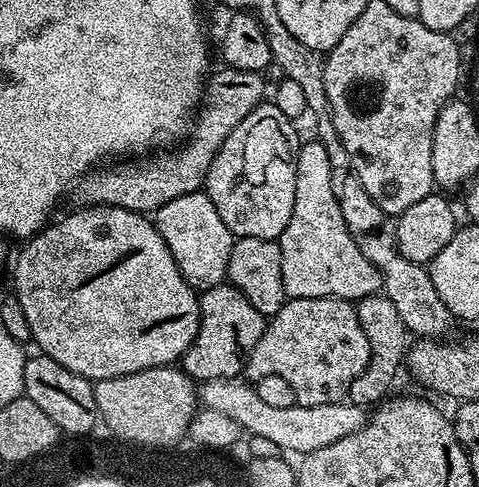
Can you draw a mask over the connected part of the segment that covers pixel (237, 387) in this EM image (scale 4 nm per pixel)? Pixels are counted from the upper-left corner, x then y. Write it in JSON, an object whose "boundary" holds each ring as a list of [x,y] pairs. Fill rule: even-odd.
{"boundary":[[[242,378],[207,380],[198,388],[198,399],[202,408],[211,408],[220,414],[225,414],[227,418],[232,418],[232,422],[236,422],[242,428],[243,433],[268,438],[269,441],[275,444],[278,450],[286,454],[289,452],[315,452],[324,446],[332,446],[332,442],[338,442],[340,438],[344,438],[348,434],[363,428],[368,420],[368,412],[365,407],[349,402],[325,404],[324,406],[308,406],[307,408],[303,408],[299,403],[283,407],[267,406],[260,399],[257,387]]]}

